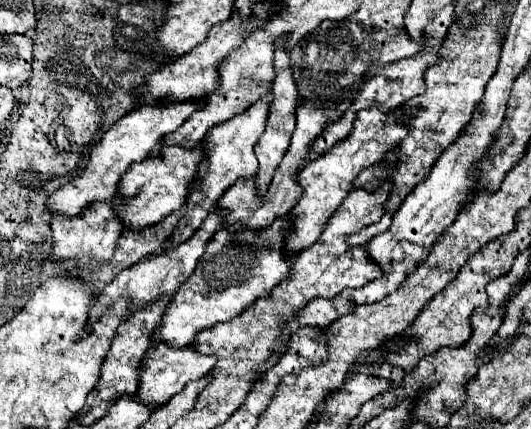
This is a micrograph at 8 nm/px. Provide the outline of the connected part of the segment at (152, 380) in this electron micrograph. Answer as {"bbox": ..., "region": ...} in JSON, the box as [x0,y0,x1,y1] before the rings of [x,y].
{"bbox":[139,344,217,406],"region":[[[155,344],[155,348],[151,348],[147,356],[143,356],[143,364],[139,368],[139,374],[141,374],[139,396],[143,396],[143,400],[155,400],[155,404],[161,406],[165,404],[165,400],[171,400],[171,396],[181,392],[187,382],[203,378],[215,364],[217,364],[215,356],[205,356],[197,352],[191,344],[185,348],[171,348],[167,344]]]}

